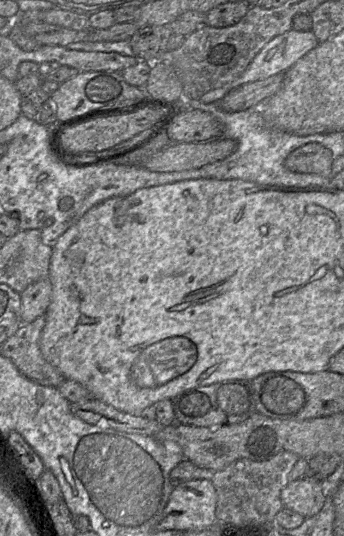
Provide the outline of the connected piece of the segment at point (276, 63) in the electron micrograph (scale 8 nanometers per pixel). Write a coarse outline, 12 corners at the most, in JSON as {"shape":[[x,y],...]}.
{"shape":[[309,31],[270,40],[235,80],[205,93],[205,104],[288,70],[318,45]]}

